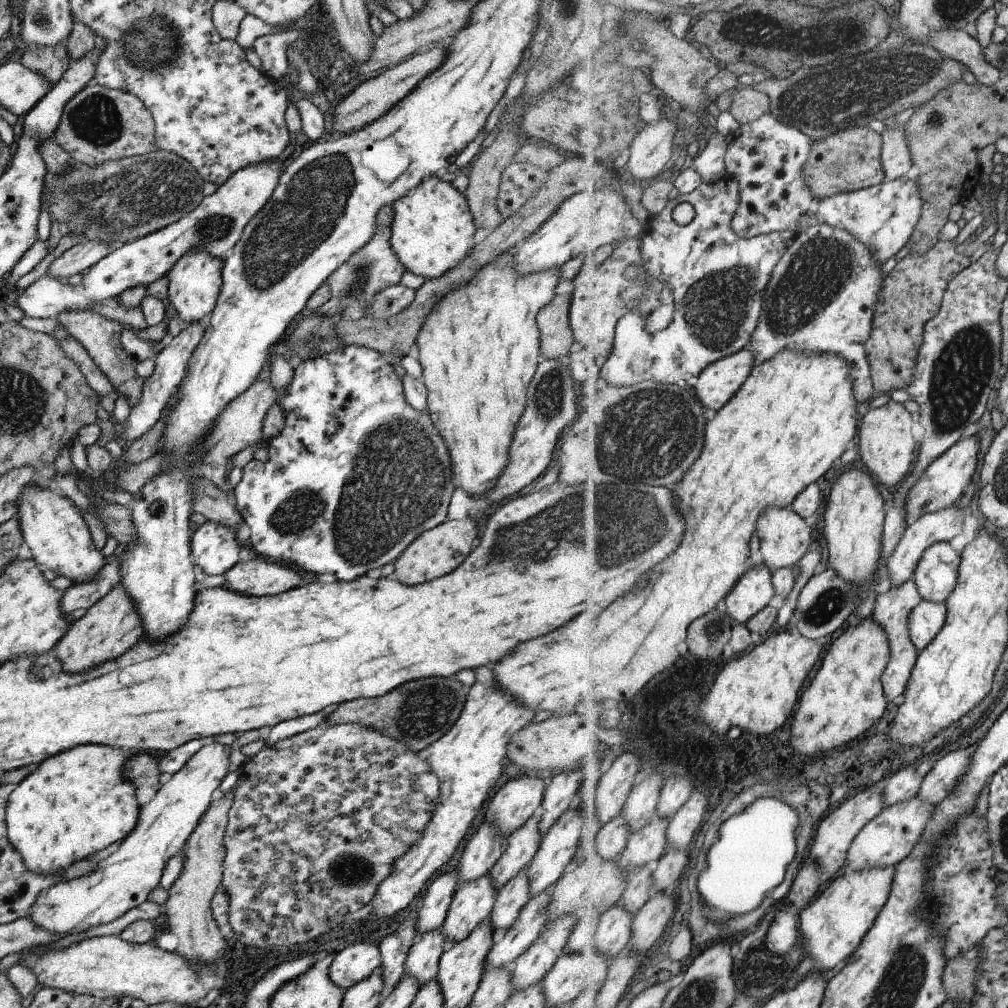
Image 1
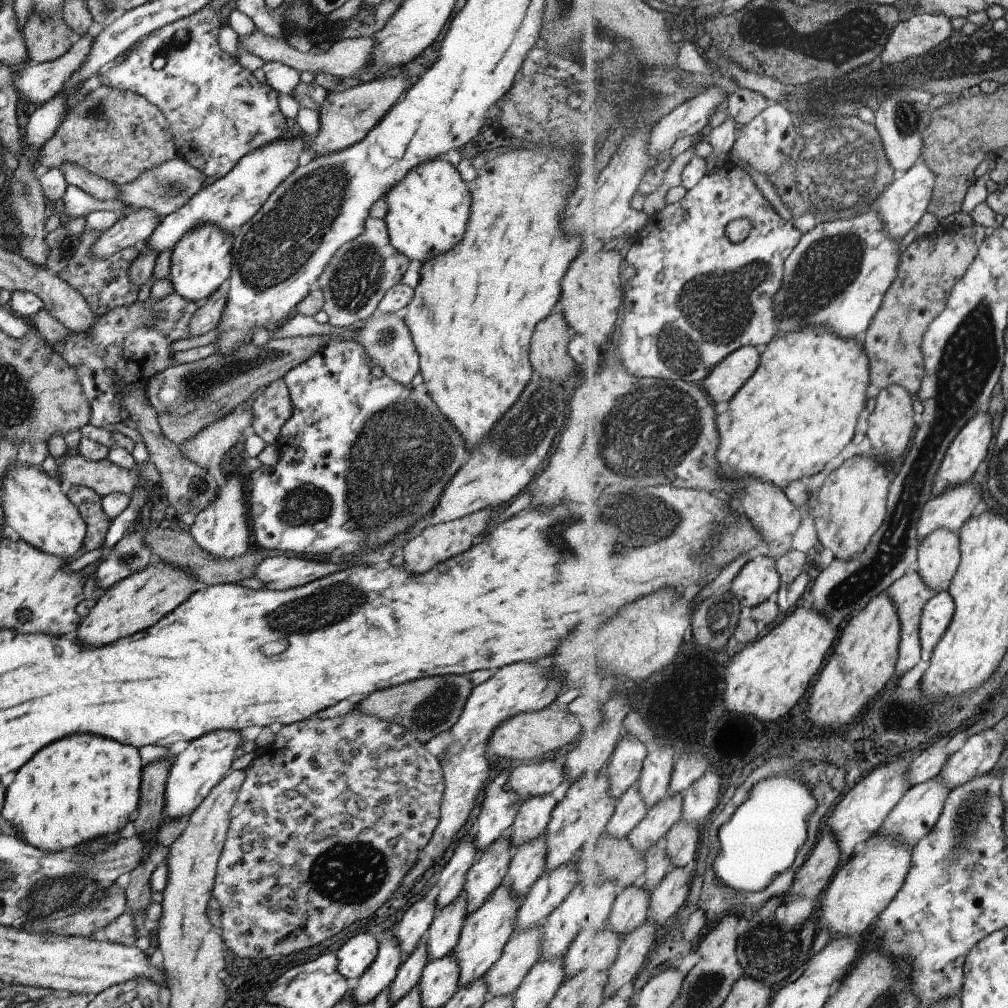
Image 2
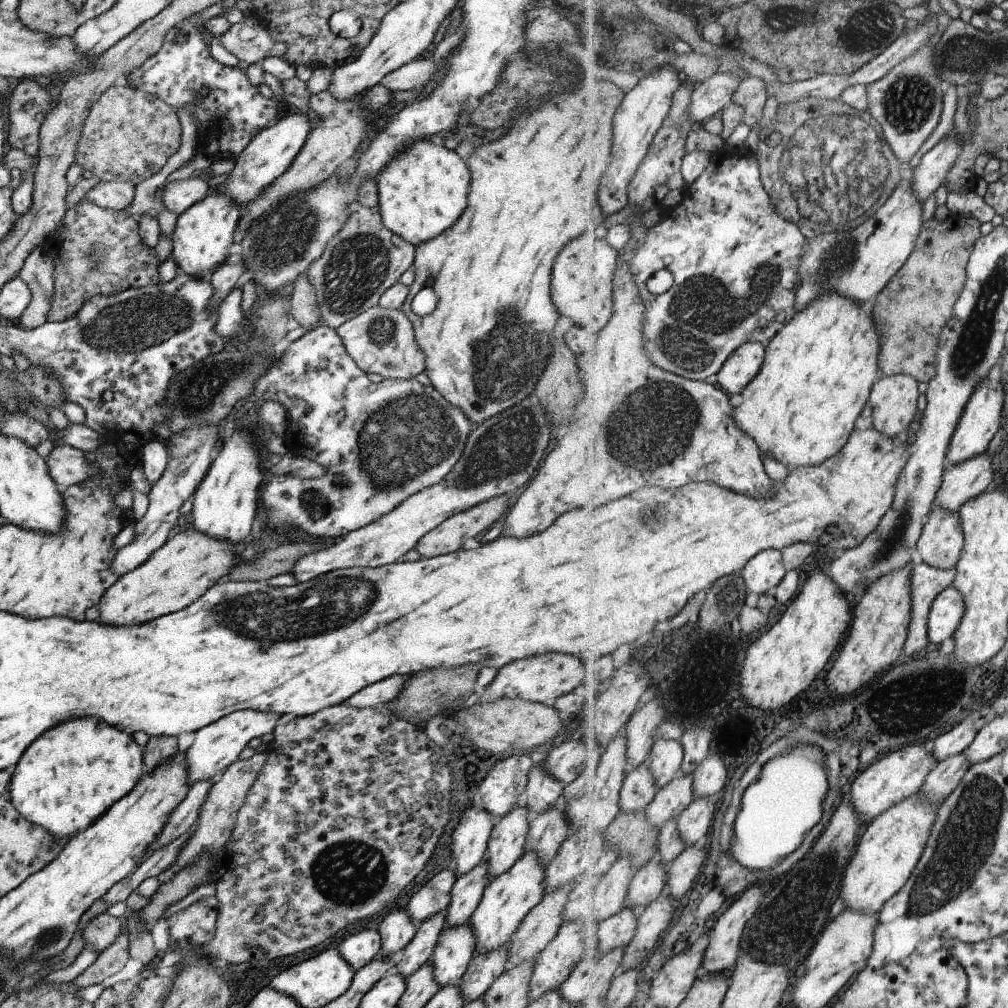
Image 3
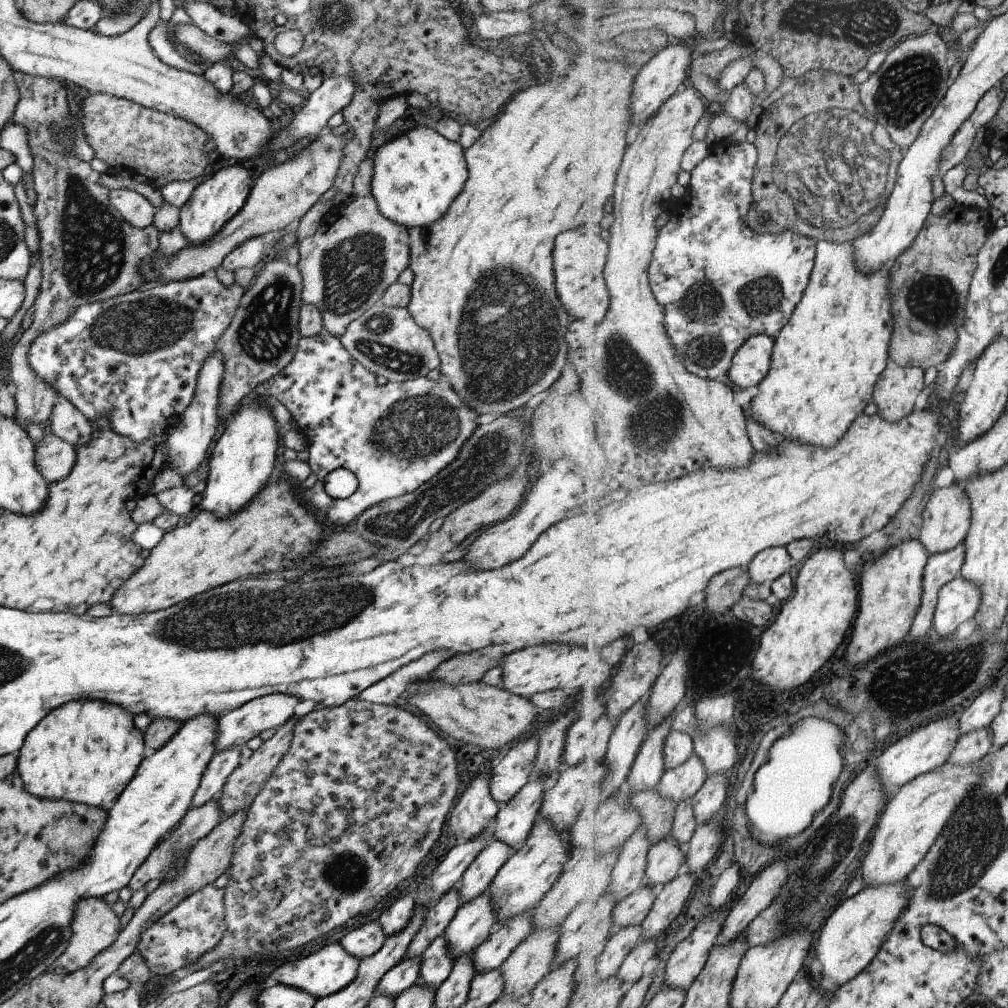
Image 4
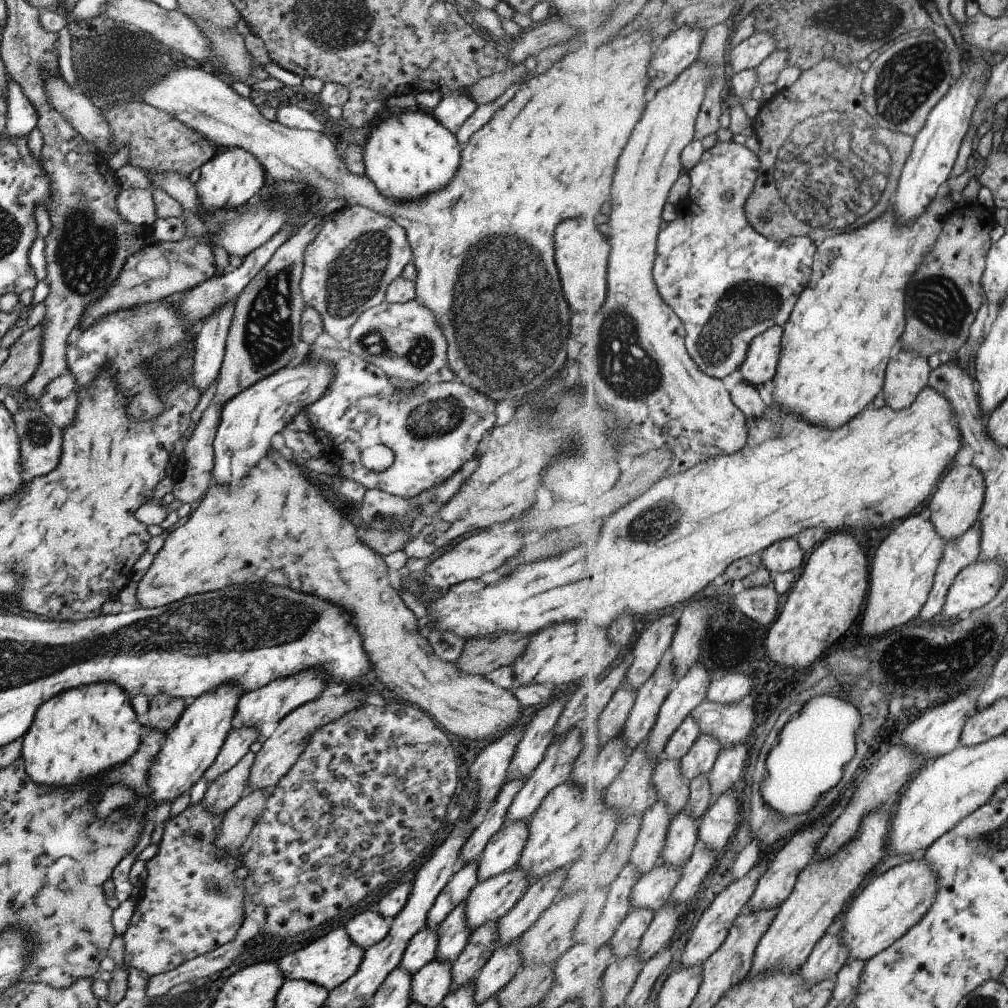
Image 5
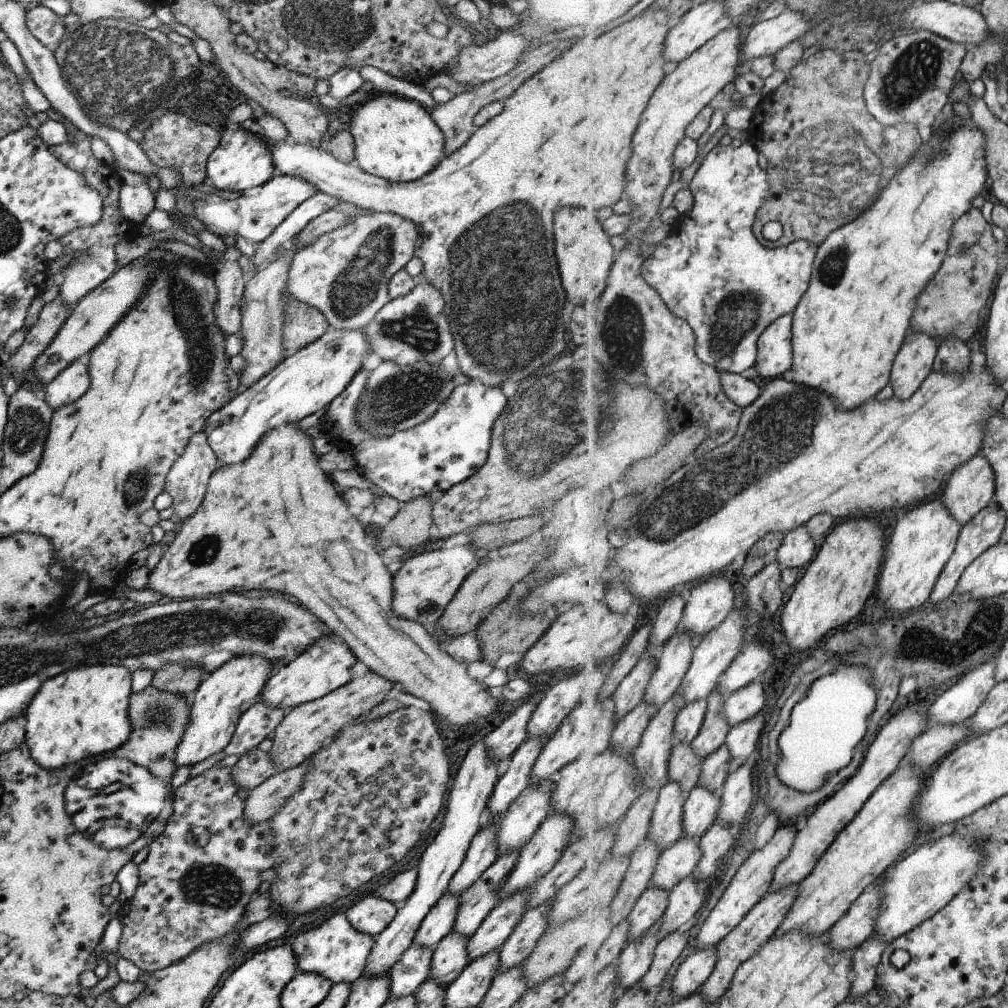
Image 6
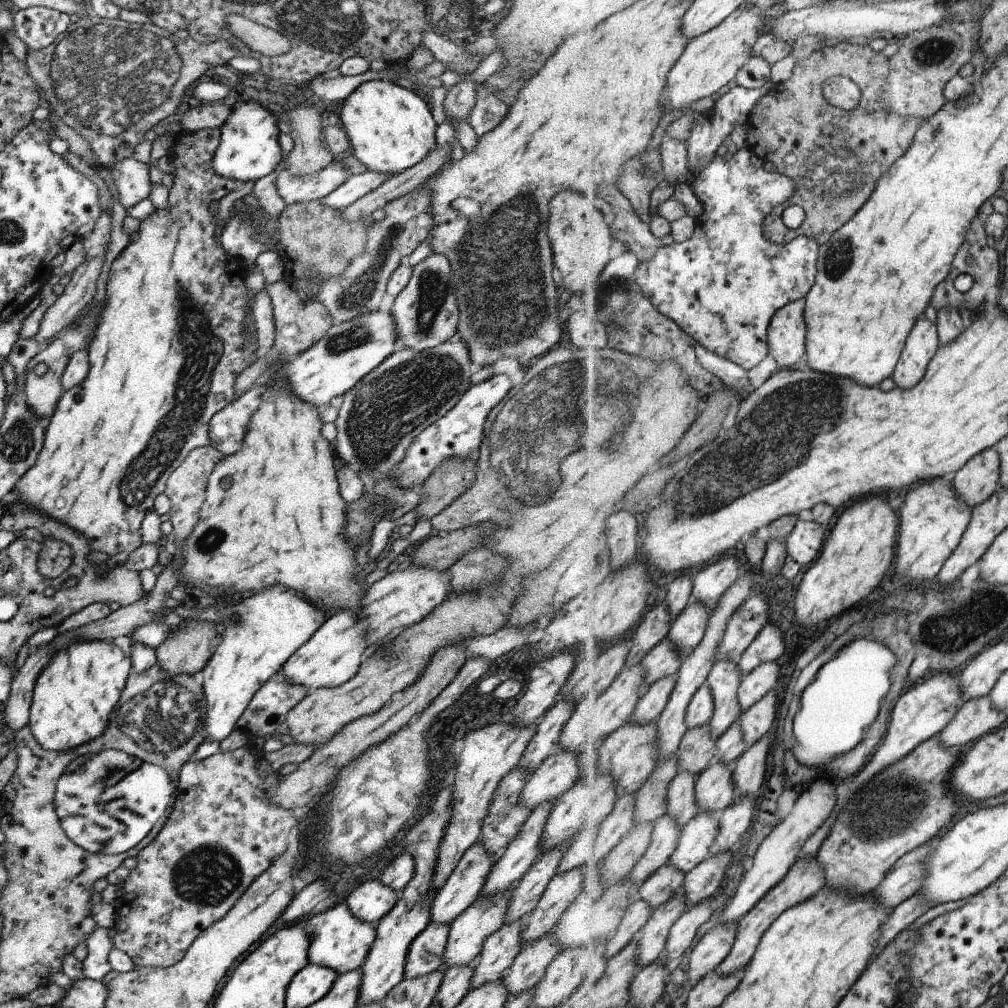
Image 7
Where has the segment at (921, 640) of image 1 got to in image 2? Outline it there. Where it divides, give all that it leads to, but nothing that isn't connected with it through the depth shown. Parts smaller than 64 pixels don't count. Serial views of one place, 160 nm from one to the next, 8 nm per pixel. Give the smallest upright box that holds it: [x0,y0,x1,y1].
[921,590,956,652]

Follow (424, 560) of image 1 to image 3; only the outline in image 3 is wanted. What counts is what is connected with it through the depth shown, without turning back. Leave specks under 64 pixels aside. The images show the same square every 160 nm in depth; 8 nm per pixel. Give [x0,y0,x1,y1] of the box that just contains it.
[415,495,509,559]

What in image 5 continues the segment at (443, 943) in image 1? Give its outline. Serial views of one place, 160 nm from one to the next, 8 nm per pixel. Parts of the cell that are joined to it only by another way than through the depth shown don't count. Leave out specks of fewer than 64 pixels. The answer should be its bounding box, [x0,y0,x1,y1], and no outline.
[477,820,528,881]

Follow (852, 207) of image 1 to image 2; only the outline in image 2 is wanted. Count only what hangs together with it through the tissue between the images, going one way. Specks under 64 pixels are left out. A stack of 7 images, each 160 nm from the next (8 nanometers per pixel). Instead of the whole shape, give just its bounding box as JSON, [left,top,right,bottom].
[872,160,937,240]

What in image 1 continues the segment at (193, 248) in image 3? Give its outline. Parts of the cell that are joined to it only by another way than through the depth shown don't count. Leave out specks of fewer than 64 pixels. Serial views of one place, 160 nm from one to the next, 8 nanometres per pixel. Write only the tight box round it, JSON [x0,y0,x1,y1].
[168,249,222,324]

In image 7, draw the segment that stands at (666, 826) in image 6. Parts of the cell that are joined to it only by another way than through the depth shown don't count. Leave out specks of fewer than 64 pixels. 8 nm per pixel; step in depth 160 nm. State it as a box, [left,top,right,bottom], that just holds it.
[668,771,700,828]

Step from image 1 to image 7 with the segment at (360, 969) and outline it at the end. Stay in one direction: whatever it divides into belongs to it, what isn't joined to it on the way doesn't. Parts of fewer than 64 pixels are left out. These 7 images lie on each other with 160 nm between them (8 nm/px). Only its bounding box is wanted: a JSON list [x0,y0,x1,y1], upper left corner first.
[345,879,399,924]

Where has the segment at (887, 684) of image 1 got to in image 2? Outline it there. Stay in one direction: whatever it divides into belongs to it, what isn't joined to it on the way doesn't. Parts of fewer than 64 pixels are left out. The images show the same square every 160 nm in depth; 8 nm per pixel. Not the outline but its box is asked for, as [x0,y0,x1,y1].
[888,569,938,678]

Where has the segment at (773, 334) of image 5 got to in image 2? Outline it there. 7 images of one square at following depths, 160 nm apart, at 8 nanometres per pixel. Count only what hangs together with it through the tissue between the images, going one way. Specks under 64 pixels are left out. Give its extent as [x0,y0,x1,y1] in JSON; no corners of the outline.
[705,345,762,402]

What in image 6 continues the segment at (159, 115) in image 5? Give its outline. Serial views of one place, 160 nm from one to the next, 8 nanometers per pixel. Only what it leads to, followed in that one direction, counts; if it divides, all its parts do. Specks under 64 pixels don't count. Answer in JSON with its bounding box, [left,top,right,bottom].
[138,112,220,188]

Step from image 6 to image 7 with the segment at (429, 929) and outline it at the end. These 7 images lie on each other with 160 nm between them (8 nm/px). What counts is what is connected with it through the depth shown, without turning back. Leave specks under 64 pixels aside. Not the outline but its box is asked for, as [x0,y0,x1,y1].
[430,839,497,924]

